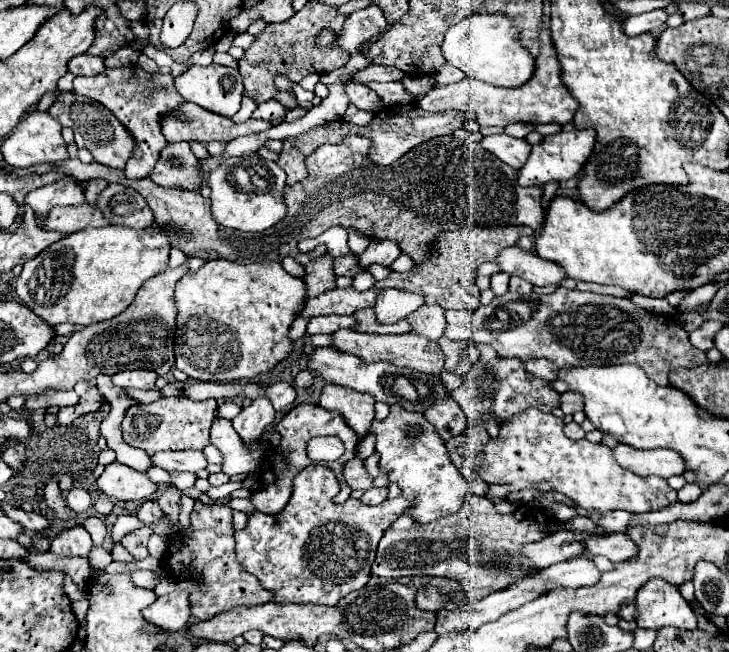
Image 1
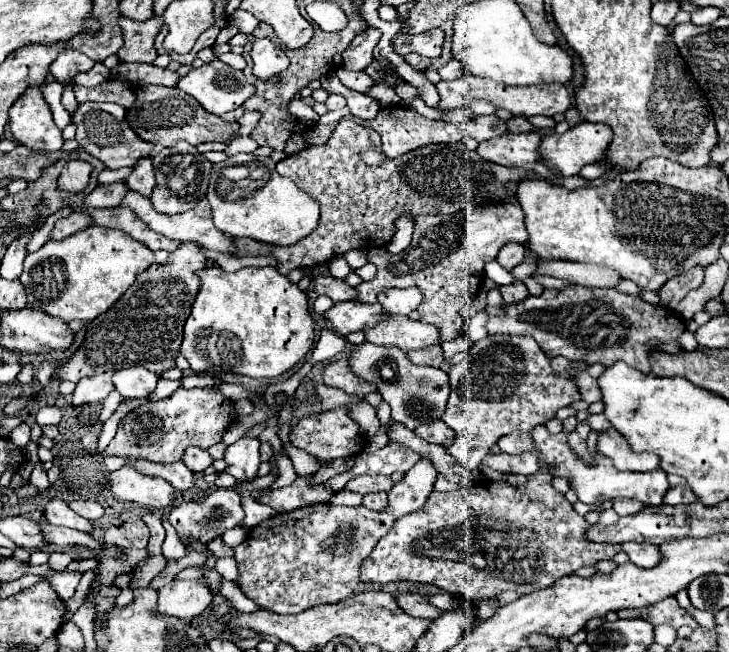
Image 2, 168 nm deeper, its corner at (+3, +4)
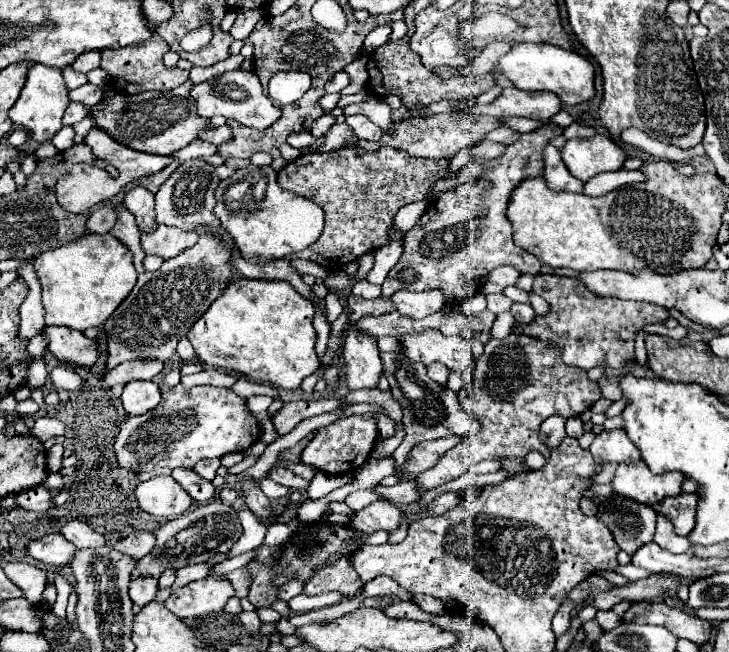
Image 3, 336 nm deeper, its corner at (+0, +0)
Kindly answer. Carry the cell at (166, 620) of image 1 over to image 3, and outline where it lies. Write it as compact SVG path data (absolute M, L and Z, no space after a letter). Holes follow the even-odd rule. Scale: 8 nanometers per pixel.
M204 577L172 593L166 601L166 607L180 619L204 617L208 613L222 611L226 601L234 595L236 591L232 589L230 581L216 579L216 577Z

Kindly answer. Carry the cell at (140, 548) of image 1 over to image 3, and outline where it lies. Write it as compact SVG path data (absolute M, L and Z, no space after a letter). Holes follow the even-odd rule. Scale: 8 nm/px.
M132 533L126 539L120 539L114 545L114 549L122 551L122 553L128 553L130 557L140 559L140 557L148 555L152 545L154 545L154 535L152 533Z

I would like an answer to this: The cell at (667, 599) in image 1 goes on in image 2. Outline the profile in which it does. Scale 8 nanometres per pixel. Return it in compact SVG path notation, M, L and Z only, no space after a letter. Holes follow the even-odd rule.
M665 597L657 601L657 605L647 605L645 609L621 609L617 611L621 619L645 619L653 625L671 625L675 629L687 625L691 629L697 627L697 621L677 605L675 597Z

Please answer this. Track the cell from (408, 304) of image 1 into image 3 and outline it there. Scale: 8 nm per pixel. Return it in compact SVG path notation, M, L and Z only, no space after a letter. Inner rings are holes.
M432 289L432 291L398 291L390 297L396 305L396 309L402 315L408 315L412 319L422 319L428 317L432 313L438 313L446 307L444 295L440 293L440 289Z

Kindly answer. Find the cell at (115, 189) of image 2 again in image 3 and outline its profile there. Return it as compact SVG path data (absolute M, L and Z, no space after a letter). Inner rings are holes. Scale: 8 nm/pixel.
M120 205L116 209L120 215L118 215L116 225L110 229L110 235L114 235L118 241L122 241L134 253L134 267L138 273L144 273L142 261L144 261L146 253L142 251L142 245L140 245L140 231L136 229L136 221L134 221L132 213L126 211L124 205Z

